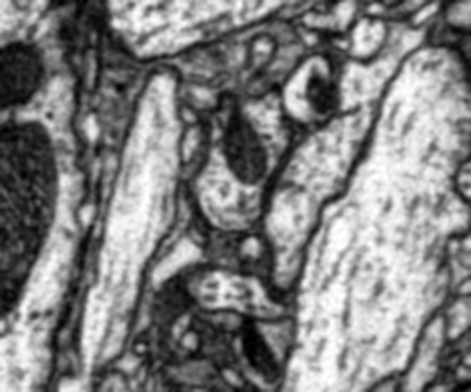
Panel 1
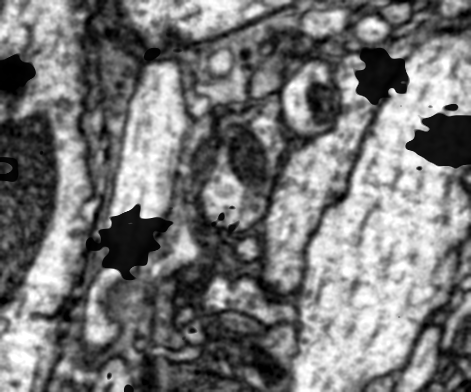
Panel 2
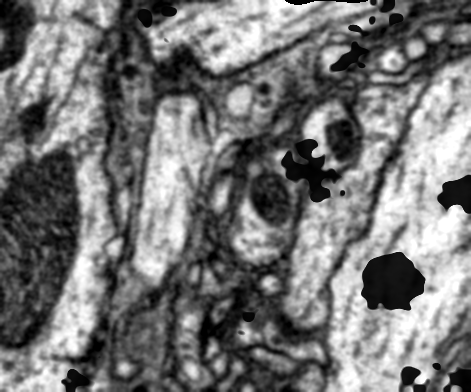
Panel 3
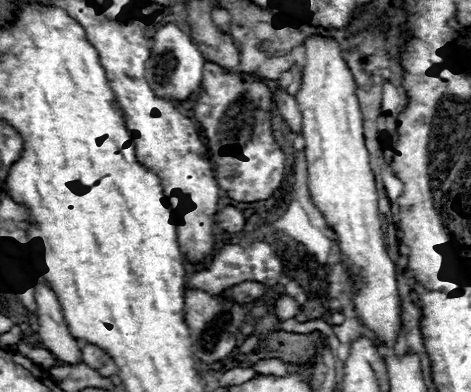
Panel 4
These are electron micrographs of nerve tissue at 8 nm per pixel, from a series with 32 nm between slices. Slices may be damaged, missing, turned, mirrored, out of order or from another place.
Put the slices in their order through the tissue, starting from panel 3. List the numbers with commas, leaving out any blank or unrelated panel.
3, 2, 4, 1

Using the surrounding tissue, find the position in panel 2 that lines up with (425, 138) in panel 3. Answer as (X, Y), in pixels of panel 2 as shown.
(405, 106)

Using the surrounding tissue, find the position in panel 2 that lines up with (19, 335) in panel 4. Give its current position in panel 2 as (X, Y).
(458, 370)

